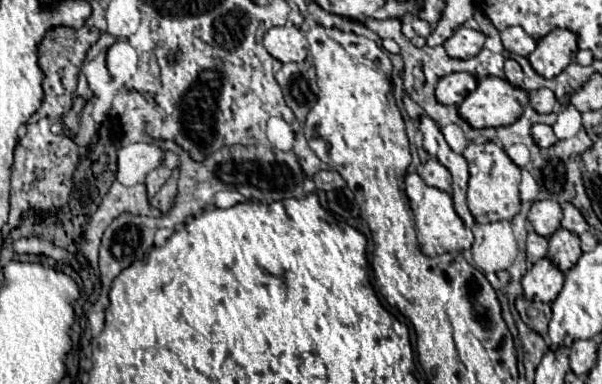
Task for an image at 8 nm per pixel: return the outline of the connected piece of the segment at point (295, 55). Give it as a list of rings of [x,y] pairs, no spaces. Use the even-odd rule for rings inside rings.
[[[275,26],[263,36],[265,50],[279,62],[303,62],[307,38],[297,26]]]

